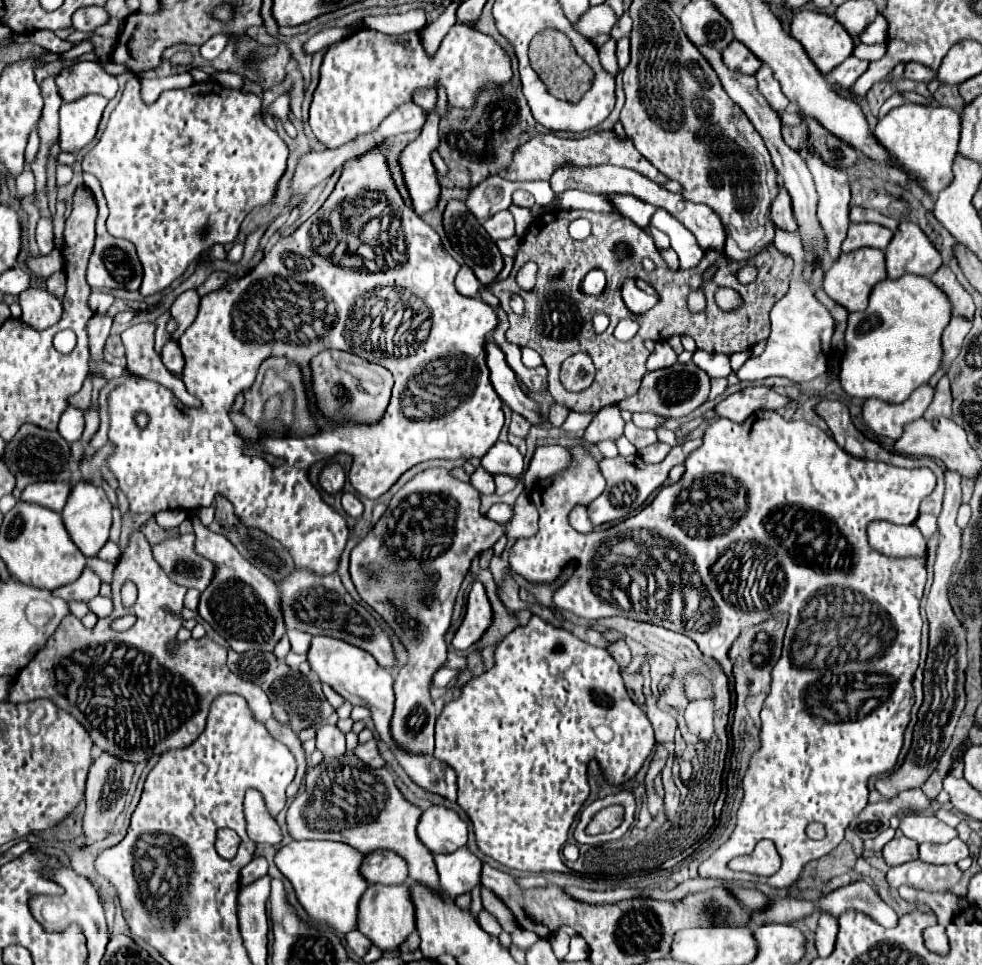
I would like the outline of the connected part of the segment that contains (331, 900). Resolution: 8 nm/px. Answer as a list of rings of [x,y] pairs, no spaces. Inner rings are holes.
[[[291,841],[275,855],[275,865],[293,883],[299,903],[309,917],[327,921],[337,933],[349,933],[357,927],[357,903],[365,889],[367,879],[361,875],[363,853],[347,843],[335,841]]]

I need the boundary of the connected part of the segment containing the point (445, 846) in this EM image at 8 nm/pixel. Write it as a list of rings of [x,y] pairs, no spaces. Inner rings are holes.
[[[431,805],[423,811],[417,835],[431,853],[453,853],[467,843],[467,823],[443,805]]]

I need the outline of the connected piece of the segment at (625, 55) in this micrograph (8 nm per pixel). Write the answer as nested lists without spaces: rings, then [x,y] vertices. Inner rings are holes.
[[[621,37],[617,39],[617,63],[619,63],[619,69],[623,71],[629,63],[629,37]]]

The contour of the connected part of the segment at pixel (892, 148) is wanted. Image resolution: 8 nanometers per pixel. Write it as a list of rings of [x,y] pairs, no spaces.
[[[905,103],[891,109],[875,127],[875,137],[885,149],[899,161],[899,165],[921,177],[921,185],[927,193],[937,195],[953,181],[953,159],[957,155],[961,131],[961,115],[941,105],[917,105]]]

